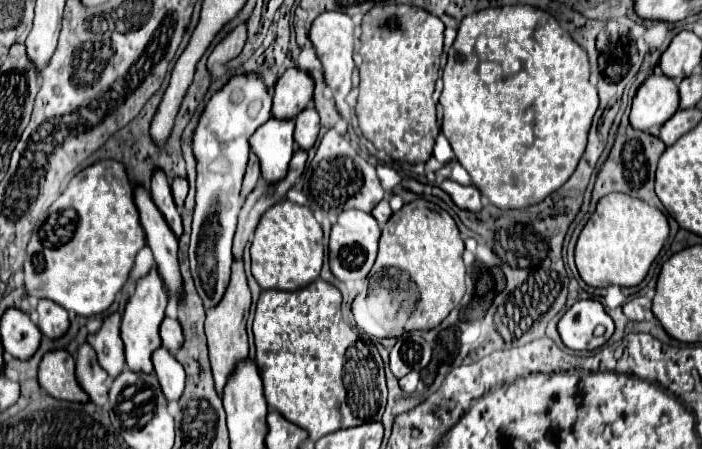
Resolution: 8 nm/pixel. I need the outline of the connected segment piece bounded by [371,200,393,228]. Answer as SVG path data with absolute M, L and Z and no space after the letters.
M381 200L381 202L373 208L373 212L371 212L371 214L373 214L373 218L379 222L379 226L383 228L383 226L385 226L385 222L389 220L389 216L391 216L393 212L391 212L389 202L387 202L387 200Z

